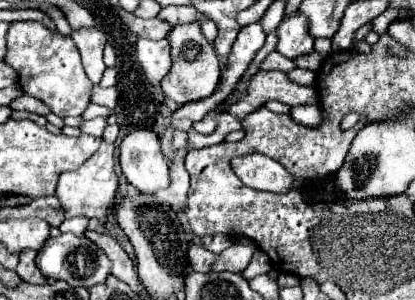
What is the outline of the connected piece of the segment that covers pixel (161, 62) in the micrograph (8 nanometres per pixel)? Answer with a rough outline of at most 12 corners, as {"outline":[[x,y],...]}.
{"outline":[[168,37],[138,39],[136,55],[158,85],[170,71]]}

